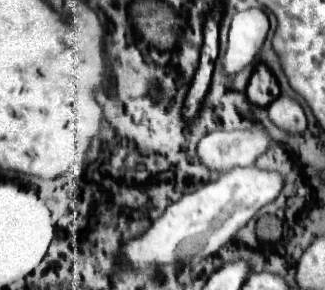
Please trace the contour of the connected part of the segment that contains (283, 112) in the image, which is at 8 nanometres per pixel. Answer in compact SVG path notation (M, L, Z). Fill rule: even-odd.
M280 94L268 106L268 116L278 128L282 128L286 132L304 132L306 130L306 116L304 116L302 106L286 94Z

